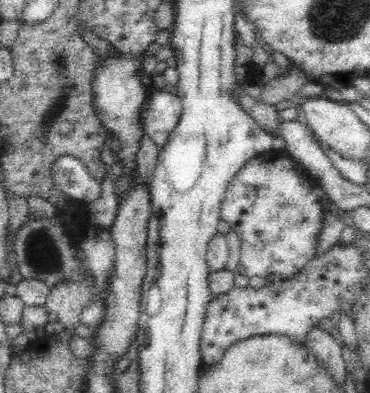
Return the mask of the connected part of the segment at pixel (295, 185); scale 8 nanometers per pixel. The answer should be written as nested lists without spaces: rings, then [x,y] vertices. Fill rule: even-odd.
[[[269,150],[257,155],[257,157],[249,159],[242,166],[241,169],[233,176],[233,179],[229,182],[227,187],[226,196],[221,202],[221,219],[227,221],[230,227],[237,233],[241,241],[241,253],[240,253],[240,263],[236,269],[236,272],[243,274],[248,277],[253,277],[253,275],[258,275],[265,277],[269,282],[275,282],[279,280],[289,280],[295,274],[301,271],[301,268],[305,267],[309,261],[316,255],[316,245],[318,240],[319,232],[322,228],[322,221],[324,218],[324,207],[321,201],[325,199],[326,191],[323,186],[318,182],[318,179],[313,176],[298,160],[296,160],[290,153],[279,150]]]

